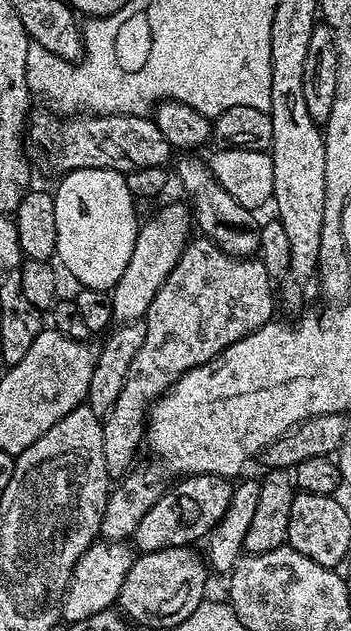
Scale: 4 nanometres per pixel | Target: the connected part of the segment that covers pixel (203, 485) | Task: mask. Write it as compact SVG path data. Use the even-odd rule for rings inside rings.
M195 473L182 476L178 481L181 481L178 485L170 484L155 503L155 507L151 507L151 511L147 511L143 519L139 519L139 527L133 532L131 541L141 553L180 545L192 546L208 537L219 519L223 519L227 503L231 503L233 494L230 478L214 473Z

